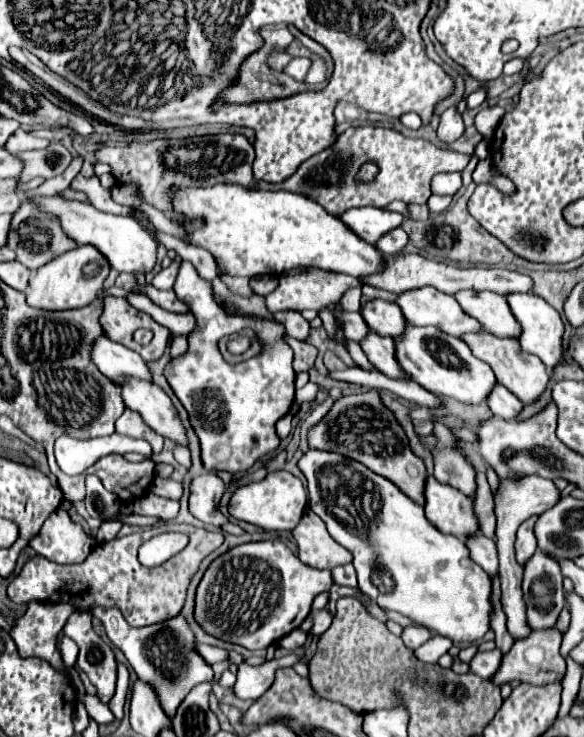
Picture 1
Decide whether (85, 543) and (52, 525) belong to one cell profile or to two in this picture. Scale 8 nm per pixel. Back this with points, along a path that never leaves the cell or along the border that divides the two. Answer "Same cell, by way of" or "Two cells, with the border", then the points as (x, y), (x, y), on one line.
Same cell, by way of (69, 533)

